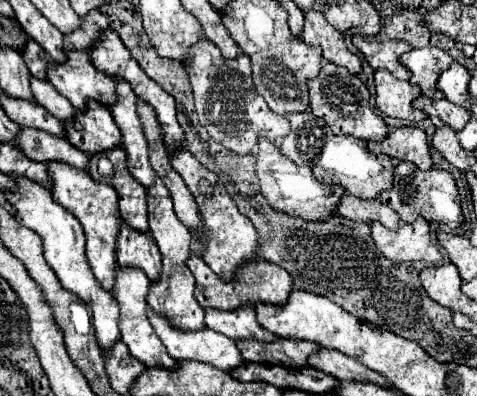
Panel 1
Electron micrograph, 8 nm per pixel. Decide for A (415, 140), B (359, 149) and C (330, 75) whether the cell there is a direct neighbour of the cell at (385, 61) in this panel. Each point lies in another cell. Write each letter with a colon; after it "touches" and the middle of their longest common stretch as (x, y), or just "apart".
A: apart
B: apart
C: apart

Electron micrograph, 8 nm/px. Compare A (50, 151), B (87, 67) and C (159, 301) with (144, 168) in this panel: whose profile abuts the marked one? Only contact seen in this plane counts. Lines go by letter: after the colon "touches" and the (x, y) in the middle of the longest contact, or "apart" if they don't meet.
A: apart
B: touches (114, 92)
C: touches (152, 183)

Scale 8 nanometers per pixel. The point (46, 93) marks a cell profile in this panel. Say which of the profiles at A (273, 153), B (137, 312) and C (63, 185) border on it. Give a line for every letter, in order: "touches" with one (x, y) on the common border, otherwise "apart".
A: apart
B: apart
C: apart

